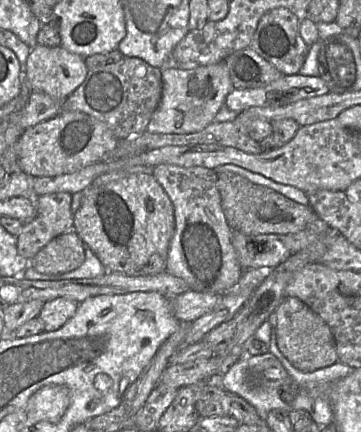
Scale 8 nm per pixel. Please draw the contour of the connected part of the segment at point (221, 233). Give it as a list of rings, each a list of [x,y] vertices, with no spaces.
[[[160,164],[152,173],[174,207],[175,232],[169,246],[167,272],[185,281],[192,291],[225,295],[237,288],[242,267],[222,209],[216,171]]]

